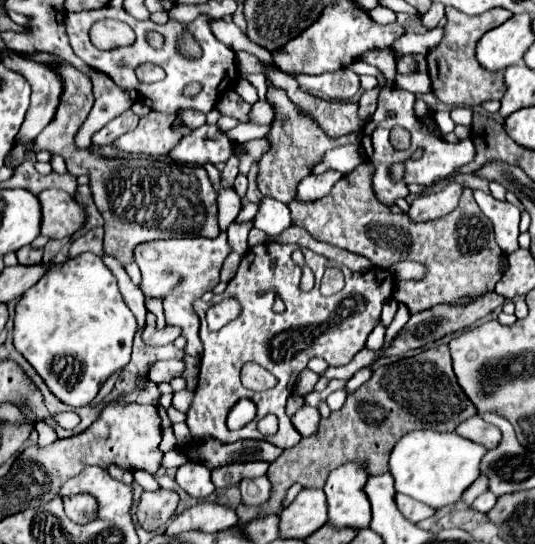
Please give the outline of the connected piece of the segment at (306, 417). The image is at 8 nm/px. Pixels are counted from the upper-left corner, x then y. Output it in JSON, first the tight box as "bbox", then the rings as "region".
{"bbox":[292,406,320,436],"region":[[[304,406],[302,410],[298,410],[298,414],[294,414],[292,424],[298,428],[298,432],[302,436],[310,436],[318,430],[318,422],[320,422],[320,414],[316,408]]]}

